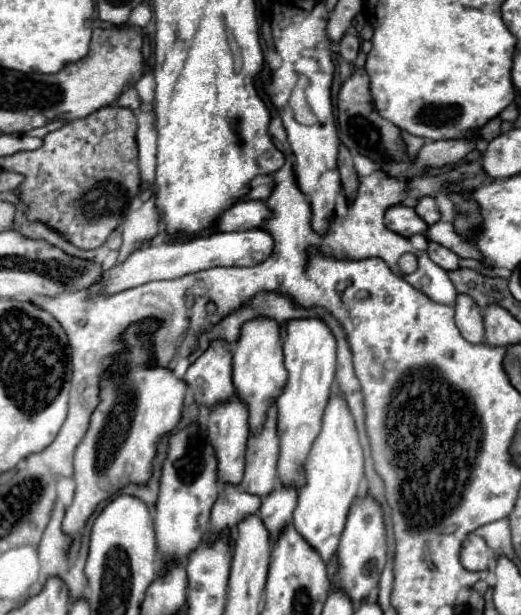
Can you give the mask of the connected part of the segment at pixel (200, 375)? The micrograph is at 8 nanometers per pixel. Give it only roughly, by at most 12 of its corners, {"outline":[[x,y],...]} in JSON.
{"outline":[[211,340],[189,366],[195,402],[213,406],[235,394],[231,346]]}

